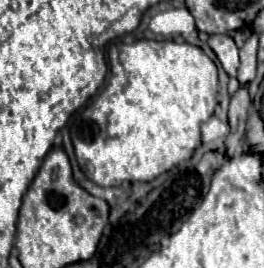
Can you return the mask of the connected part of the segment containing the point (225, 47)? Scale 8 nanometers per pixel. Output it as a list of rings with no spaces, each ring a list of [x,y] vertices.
[[[226,34],[212,35],[208,39],[208,45],[216,53],[216,57],[218,57],[222,69],[228,73],[228,77],[234,77],[238,63],[240,63],[238,61],[238,47],[236,47],[234,39]]]

